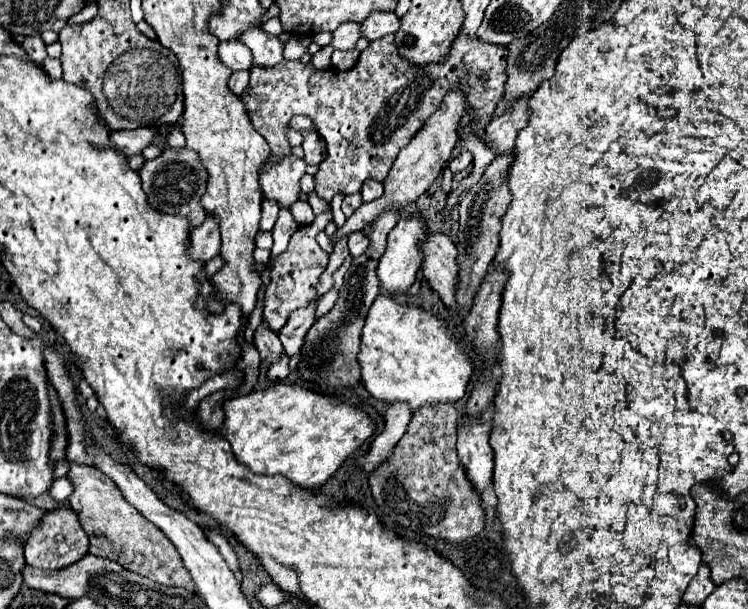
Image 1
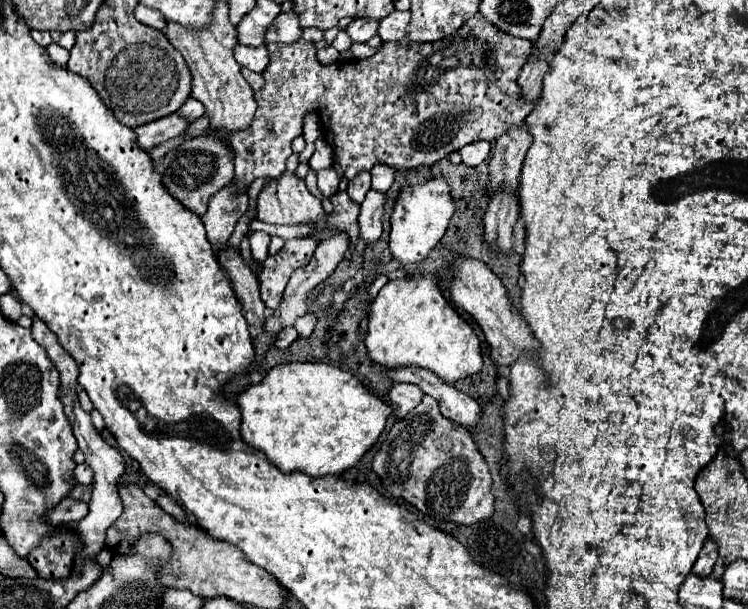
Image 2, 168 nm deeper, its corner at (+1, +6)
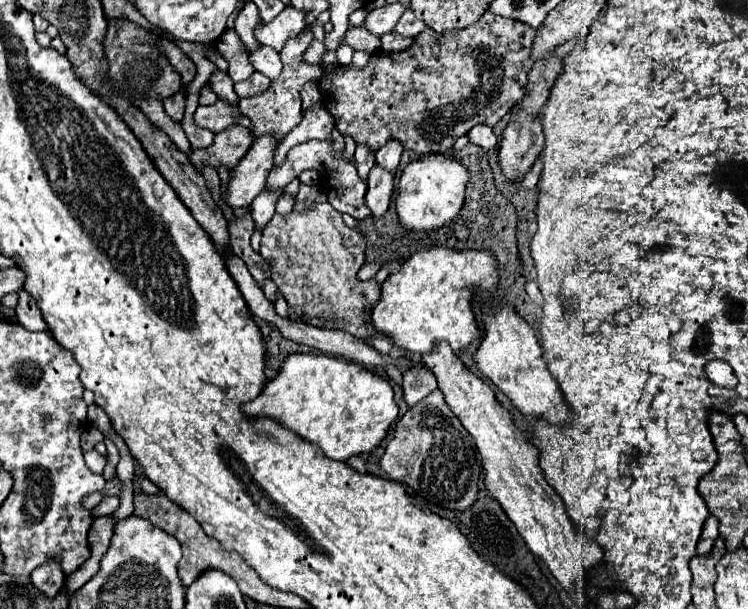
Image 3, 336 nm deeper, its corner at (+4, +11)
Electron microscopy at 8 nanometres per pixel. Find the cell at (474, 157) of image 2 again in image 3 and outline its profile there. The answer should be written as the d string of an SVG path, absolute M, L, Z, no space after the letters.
M490 125L472 127L470 133L468 133L468 139L470 139L470 143L480 145L484 151L490 151L498 143L498 137L496 137L496 133L494 133L494 129Z

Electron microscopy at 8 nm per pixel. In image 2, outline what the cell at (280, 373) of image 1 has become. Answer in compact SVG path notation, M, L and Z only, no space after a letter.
M289 326L289 328L285 328L281 334L279 334L279 338L277 338L277 342L275 342L275 346L279 348L279 350L285 350L293 340L297 338L297 334L295 334L295 328L293 326Z

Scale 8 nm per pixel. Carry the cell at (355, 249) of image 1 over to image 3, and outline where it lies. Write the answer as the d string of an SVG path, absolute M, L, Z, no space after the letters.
M374 165L368 175L368 193L366 193L366 205L370 207L374 217L380 217L388 211L392 193L394 193L394 173L386 171L380 165Z

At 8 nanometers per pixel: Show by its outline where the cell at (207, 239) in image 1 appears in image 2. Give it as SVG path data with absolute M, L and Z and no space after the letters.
M233 184L211 196L209 210L201 216L201 222L205 224L207 240L211 242L213 250L219 250L227 244L237 220L247 212L247 208L247 192L237 196L237 188Z

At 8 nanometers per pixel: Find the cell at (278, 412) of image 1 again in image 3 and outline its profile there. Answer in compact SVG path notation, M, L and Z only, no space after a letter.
M316 353L286 357L278 377L256 399L244 403L242 411L248 417L270 417L282 423L336 461L378 447L398 417L394 391L386 379L358 363Z

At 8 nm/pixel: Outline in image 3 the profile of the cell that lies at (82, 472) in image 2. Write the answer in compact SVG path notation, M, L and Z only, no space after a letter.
M92 449L92 451L84 453L84 459L86 459L86 465L88 465L90 471L102 473L102 469L104 469L104 465L106 465L106 457L104 457L104 455L100 455L96 449Z

